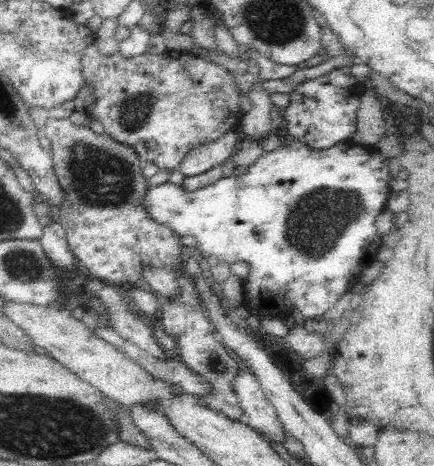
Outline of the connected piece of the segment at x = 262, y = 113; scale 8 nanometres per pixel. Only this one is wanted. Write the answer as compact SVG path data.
M256 78L249 86L249 99L252 103L250 112L246 112L240 122L240 134L244 138L260 141L266 136L274 133L270 125L270 114L272 102L270 93L264 89L263 82Z

